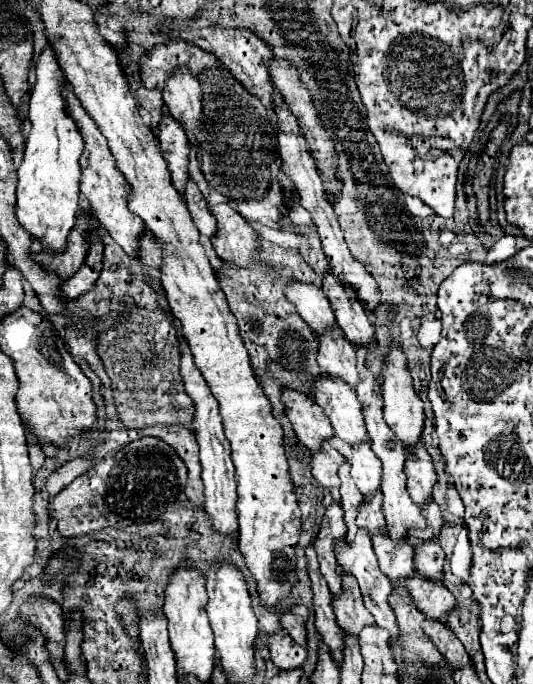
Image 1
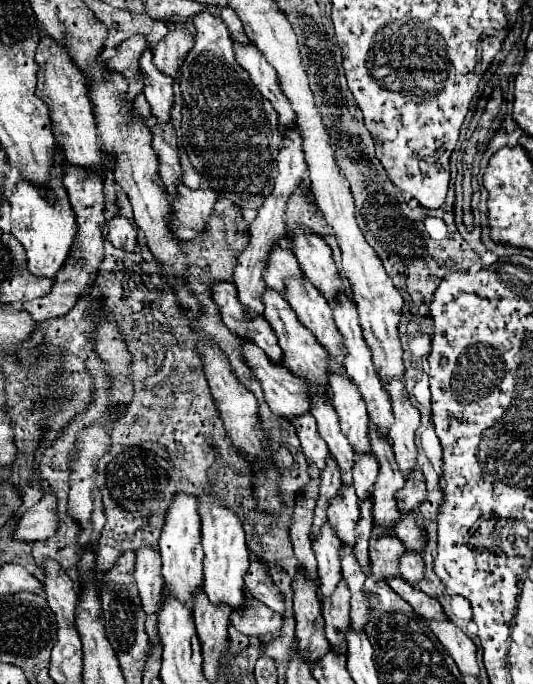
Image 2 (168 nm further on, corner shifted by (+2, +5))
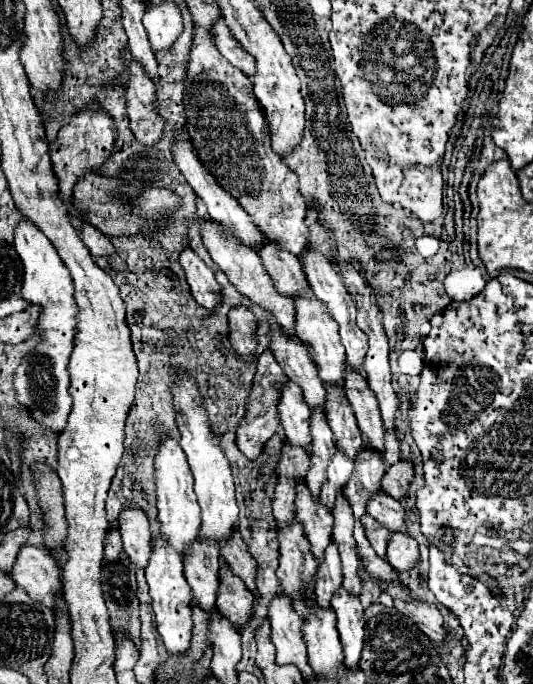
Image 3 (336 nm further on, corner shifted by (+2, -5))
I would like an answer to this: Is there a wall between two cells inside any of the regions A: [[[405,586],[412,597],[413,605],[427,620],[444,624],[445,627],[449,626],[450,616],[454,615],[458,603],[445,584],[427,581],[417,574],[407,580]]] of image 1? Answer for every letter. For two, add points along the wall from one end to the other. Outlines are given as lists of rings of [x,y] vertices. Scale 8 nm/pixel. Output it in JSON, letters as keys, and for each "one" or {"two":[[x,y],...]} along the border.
{"A":"one"}

